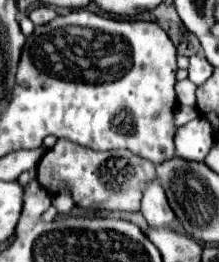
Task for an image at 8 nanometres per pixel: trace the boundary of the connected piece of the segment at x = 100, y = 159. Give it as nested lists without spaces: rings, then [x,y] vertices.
[[[57,140],[57,144],[45,152],[37,166],[37,178],[43,188],[51,194],[61,190],[65,182],[71,190],[71,196],[81,208],[105,208],[105,210],[139,210],[139,200],[145,184],[155,176],[155,164],[135,156],[129,150],[105,150],[97,152],[85,146],[79,146],[71,140]]]

